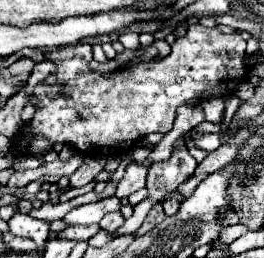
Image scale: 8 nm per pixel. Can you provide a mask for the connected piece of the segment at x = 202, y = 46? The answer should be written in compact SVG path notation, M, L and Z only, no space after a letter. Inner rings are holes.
M204 25L188 27L184 37L178 37L172 43L172 53L164 59L152 59L148 63L130 63L120 67L114 73L100 75L90 71L88 63L92 61L92 47L88 43L76 43L70 47L60 47L52 53L46 53L46 59L56 61L56 71L42 81L34 89L34 97L38 99L36 115L30 123L30 131L26 137L18 137L20 151L42 151L46 153L50 143L66 143L74 145L86 157L116 157L128 153L138 139L146 137L148 133L168 133L176 119L176 109L184 103L194 103L198 99L208 97L226 97L230 95L230 81L232 91L246 79L246 41L240 33L224 35L218 29L208 29ZM54 85L62 85L60 91Z

